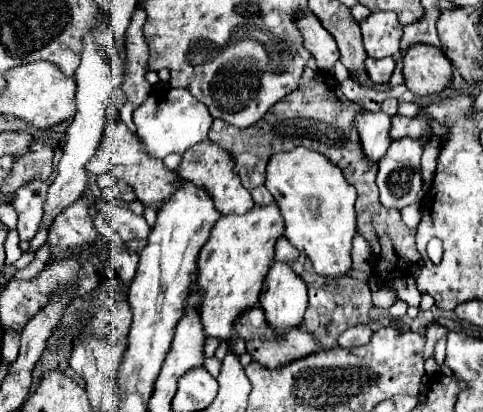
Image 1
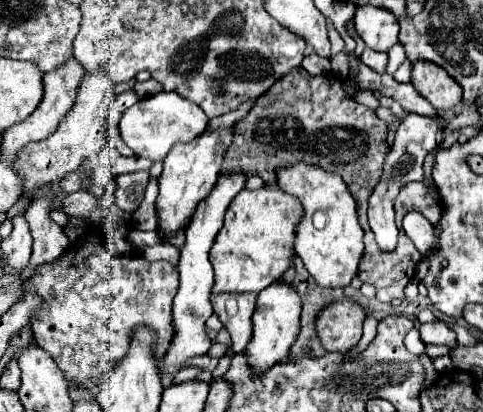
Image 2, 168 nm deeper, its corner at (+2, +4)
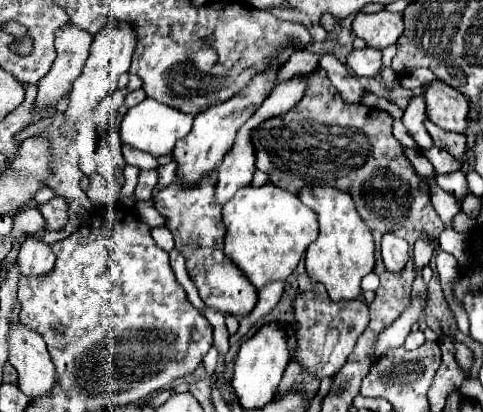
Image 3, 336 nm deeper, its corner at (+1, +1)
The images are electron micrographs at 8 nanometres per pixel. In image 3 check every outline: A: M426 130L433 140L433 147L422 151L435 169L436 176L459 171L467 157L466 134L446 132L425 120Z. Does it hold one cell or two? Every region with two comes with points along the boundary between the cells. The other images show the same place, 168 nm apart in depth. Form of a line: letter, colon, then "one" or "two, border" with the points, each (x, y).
A: two, border (433, 146), (435, 145), (446, 150), (461, 166)

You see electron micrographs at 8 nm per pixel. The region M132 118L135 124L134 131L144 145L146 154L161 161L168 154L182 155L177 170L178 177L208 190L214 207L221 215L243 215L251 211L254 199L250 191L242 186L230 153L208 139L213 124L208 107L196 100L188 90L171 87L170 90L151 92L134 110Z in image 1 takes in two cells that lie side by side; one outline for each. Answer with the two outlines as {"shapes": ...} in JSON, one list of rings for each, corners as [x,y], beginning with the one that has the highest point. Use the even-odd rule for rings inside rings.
{"shapes":[[[[170,88],[157,90],[134,110],[132,114],[135,133],[144,145],[148,156],[163,160],[168,154],[182,155],[188,148],[208,139],[208,133],[213,124],[213,118],[208,107],[200,102],[185,88]]],[[[206,139],[192,148],[188,148],[187,152],[182,153],[182,161],[179,165],[177,170],[178,177],[208,190],[214,207],[221,215],[243,215],[253,208],[254,199],[250,191],[242,186],[240,177],[234,169],[234,162],[230,153],[220,148],[212,140]]]]}

